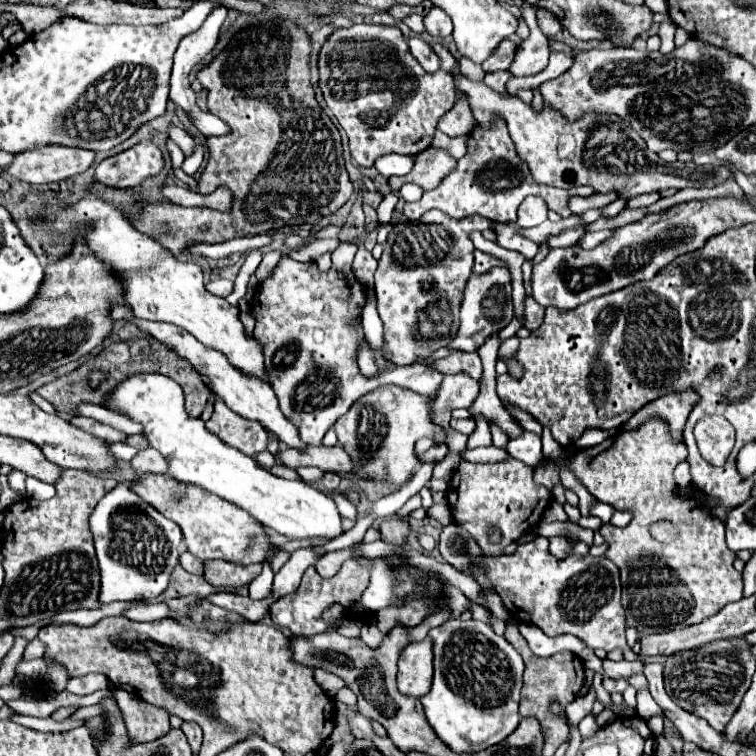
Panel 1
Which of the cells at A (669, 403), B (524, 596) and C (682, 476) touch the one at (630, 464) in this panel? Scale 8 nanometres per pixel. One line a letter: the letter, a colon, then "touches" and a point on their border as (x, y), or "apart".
A: touches (659, 419)
B: touches (621, 598)
C: touches (675, 478)

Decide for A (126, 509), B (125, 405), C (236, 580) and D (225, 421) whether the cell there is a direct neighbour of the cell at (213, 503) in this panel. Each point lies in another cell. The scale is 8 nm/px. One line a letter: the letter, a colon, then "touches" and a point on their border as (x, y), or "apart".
A: touches (158, 512)
B: touches (218, 496)
C: touches (233, 562)
D: apart

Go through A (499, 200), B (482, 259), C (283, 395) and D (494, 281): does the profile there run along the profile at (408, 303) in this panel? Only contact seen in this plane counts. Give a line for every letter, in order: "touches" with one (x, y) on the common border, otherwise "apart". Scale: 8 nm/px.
A: touches (449, 215)
B: touches (472, 262)
C: touches (406, 365)
D: touches (459, 311)

